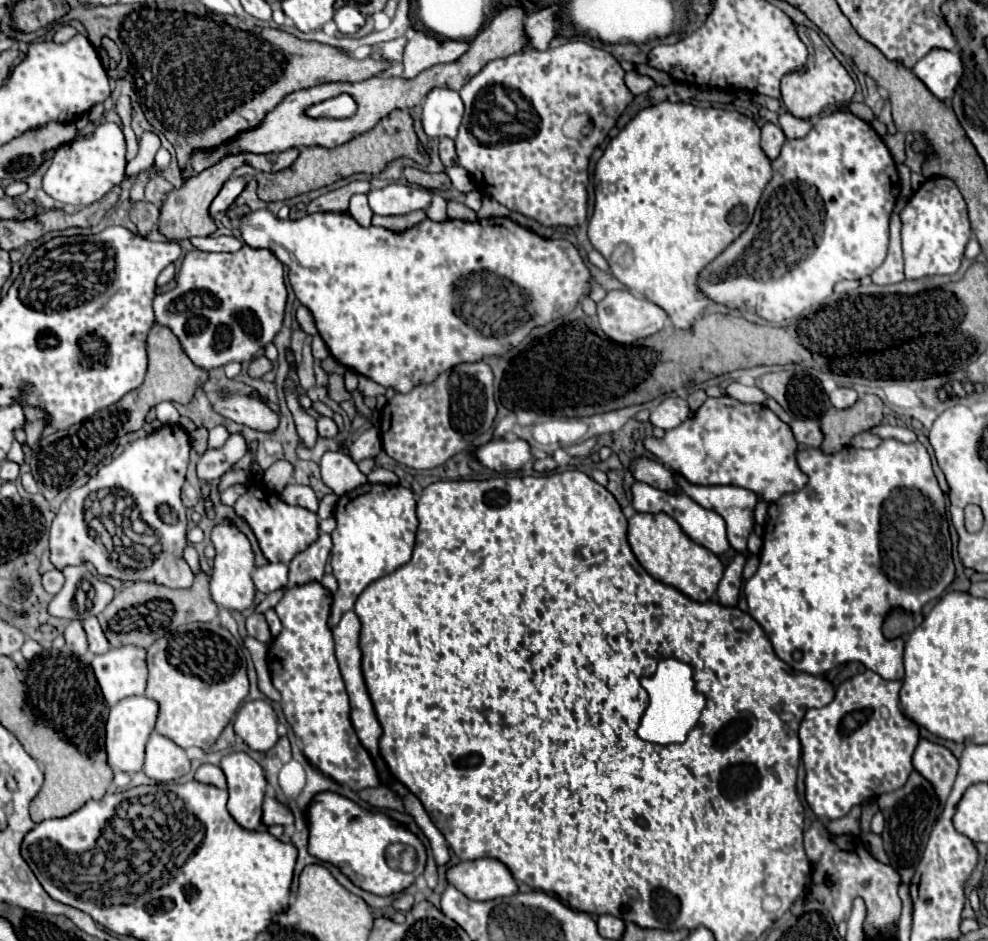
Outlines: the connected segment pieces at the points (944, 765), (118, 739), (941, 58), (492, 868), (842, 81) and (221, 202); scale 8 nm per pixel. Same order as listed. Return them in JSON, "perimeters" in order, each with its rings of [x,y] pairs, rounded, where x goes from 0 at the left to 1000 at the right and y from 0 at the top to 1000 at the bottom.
{"perimeters":[[[[931,784],[927,799],[923,803],[923,812],[945,835],[945,840],[953,852],[951,854],[951,861],[953,861],[953,857],[964,840],[968,820],[970,820],[970,808],[957,793]]],[[[134,740],[117,746],[117,750],[111,752],[111,761],[107,767],[107,799],[109,799],[109,812],[115,818],[123,818],[130,823],[142,820],[146,812],[146,793],[156,776],[160,761],[160,750],[156,744],[148,740]]],[[[943,53],[925,70],[925,79],[947,104],[960,106],[964,104],[970,85],[974,83],[972,57],[960,53]]],[[[486,912],[455,920],[453,937],[476,956],[500,956],[524,948],[524,937],[518,927],[500,912]]],[[[808,28],[808,36],[818,51],[818,66],[816,66],[814,74],[794,81],[794,85],[791,85],[791,108],[802,123],[812,125],[812,128],[822,128],[838,111],[860,108],[864,98],[866,98],[866,91],[864,91],[862,81],[856,77],[856,72],[848,66],[848,62],[840,55],[840,51],[832,45],[832,40],[824,32]]],[[[233,189],[225,202],[221,204],[221,208],[215,213],[215,219],[213,219],[213,230],[221,227],[221,225],[227,225],[231,223],[231,219],[241,210],[241,206],[247,202],[249,198],[249,189]]]]}

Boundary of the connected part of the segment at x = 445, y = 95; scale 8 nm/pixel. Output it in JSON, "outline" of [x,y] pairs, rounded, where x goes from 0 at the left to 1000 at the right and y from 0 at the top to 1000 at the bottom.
{"outline":[[[439,94],[433,98],[427,111],[427,132],[435,147],[462,147],[464,134],[470,121],[468,104],[462,96]]]}

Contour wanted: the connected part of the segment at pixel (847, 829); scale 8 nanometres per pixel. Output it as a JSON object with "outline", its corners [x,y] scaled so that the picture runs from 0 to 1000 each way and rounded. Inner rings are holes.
{"outline":[[[864,857],[858,867],[844,871],[838,876],[840,886],[858,886],[858,888],[868,888],[870,886],[870,857]]]}

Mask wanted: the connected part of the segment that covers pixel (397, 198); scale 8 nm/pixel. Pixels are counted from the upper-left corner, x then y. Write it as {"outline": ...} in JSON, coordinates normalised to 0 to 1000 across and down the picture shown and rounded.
{"outline":[[[395,196],[385,202],[372,204],[372,215],[379,227],[405,230],[419,223],[431,223],[435,219],[435,204],[431,200],[419,200],[409,196]]]}

